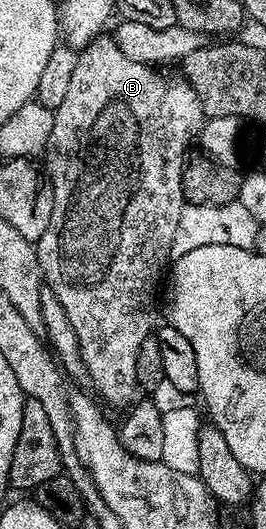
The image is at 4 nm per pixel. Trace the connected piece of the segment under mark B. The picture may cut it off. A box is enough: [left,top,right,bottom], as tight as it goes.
[36,33,204,409]

